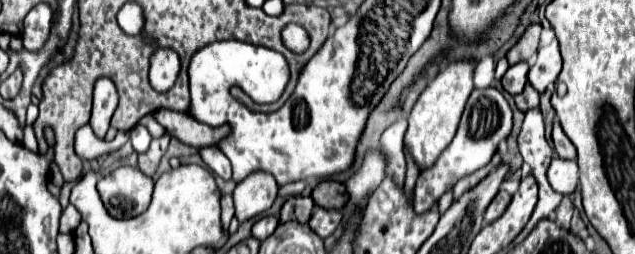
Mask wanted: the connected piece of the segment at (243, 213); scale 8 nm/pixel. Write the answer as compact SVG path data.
M253 173L239 181L233 199L235 199L235 217L239 221L247 221L257 213L269 209L277 197L277 181L269 173Z

